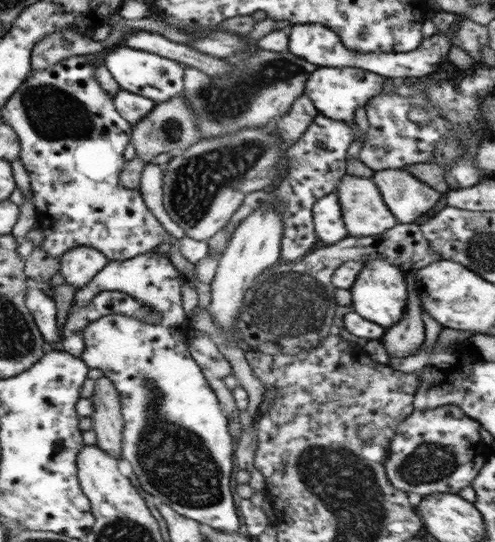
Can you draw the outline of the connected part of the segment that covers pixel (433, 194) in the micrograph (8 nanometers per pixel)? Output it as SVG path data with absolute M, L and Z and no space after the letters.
M401 169L373 170L374 175L371 180L378 186L387 208L401 224L414 223L417 218L421 218L425 212L429 212L443 194L435 191L431 186L413 177L408 171Z

